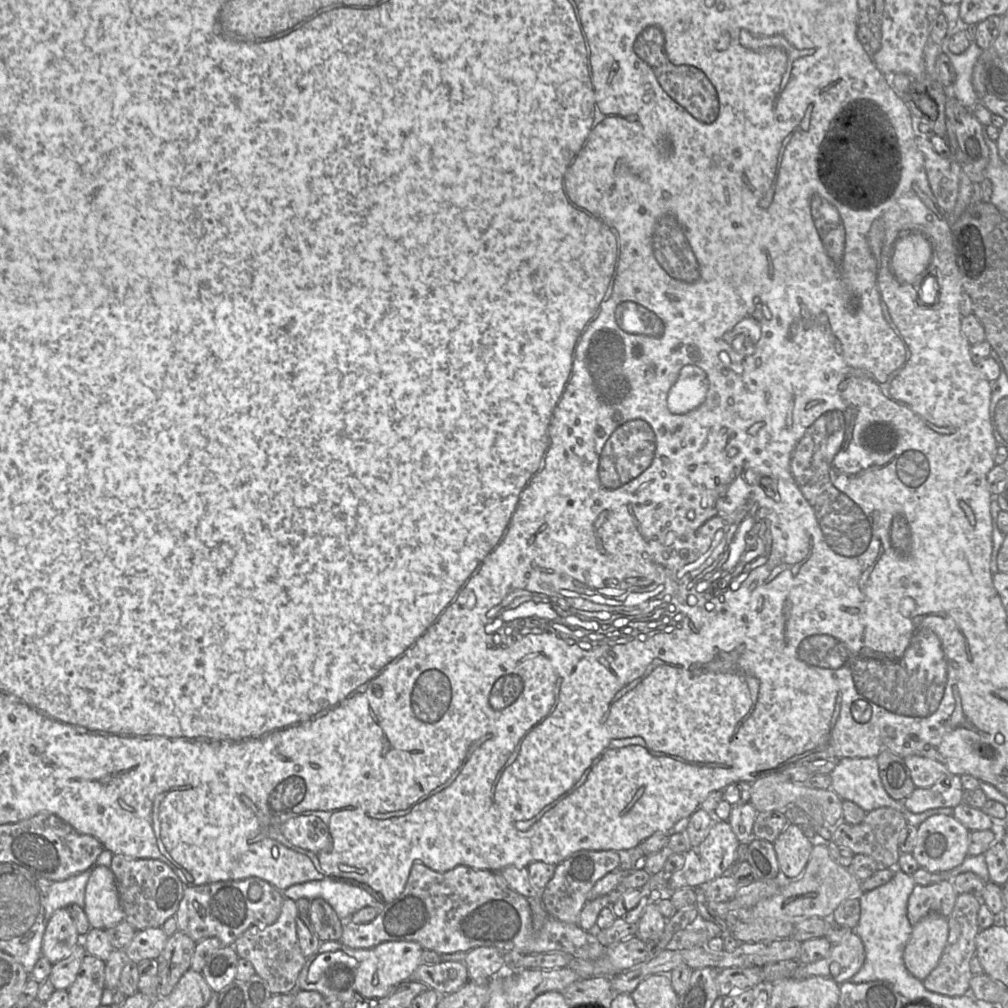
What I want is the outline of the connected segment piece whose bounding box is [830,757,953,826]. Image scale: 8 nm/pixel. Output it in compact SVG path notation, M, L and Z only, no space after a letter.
M877 757L868 758L842 758L837 762L834 770L830 773L831 789L842 799L852 801L860 806L866 813L881 807L893 808L900 811L907 823L919 826L927 818L934 815L953 816L952 809L932 808L922 813L908 811L903 802L892 799L886 792L879 774Z

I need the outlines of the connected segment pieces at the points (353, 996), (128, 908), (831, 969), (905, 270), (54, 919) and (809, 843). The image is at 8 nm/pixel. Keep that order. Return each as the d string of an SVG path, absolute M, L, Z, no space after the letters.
M340 941L321 942L306 962L297 978L297 989L317 991L324 998L336 998L343 1003L382 998L396 985L408 980L421 964L423 947L414 941L388 941L369 949L354 949Z
M114 854L110 869L116 879L124 921L137 931L161 927L168 918L175 916L183 898L184 884L165 862Z
M851 931L832 946L826 958L799 965L791 979L804 980L813 976L831 979L837 984L849 981L863 966L865 949L860 937Z
M915 232L901 234L895 244L891 271L902 283L913 283L929 265L932 247L928 239Z
M58 909L47 923L42 940L42 956L55 964L70 955L81 937L68 910Z
M788 824L773 842L782 880L797 879L804 872L816 841L809 839L800 826Z

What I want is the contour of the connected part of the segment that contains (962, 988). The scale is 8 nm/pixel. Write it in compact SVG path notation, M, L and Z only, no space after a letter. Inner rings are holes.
M969 893L957 896L953 911L948 917L948 939L941 958L936 967L922 981L927 990L954 997L964 995L970 988L970 980L973 976L970 960L976 955L975 938L979 932L977 916L981 903L980 899Z

